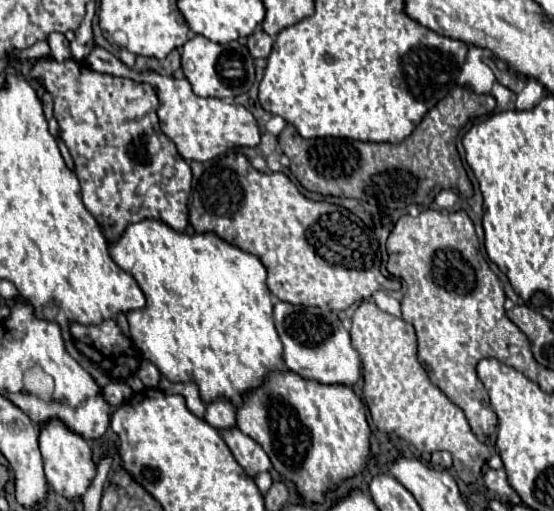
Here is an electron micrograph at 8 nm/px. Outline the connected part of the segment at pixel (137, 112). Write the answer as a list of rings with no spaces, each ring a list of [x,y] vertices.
[[[43,57],[35,63],[31,75],[35,79],[41,79],[45,89],[55,99],[55,119],[59,123],[59,137],[63,139],[73,157],[75,175],[81,183],[83,203],[101,225],[103,235],[109,241],[115,241],[129,223],[147,217],[161,219],[173,229],[185,231],[189,225],[187,199],[191,191],[191,169],[185,159],[177,153],[173,141],[169,141],[159,127],[159,101],[153,87],[147,83],[137,83],[133,79],[97,73],[73,59],[57,63],[51,57]]]

